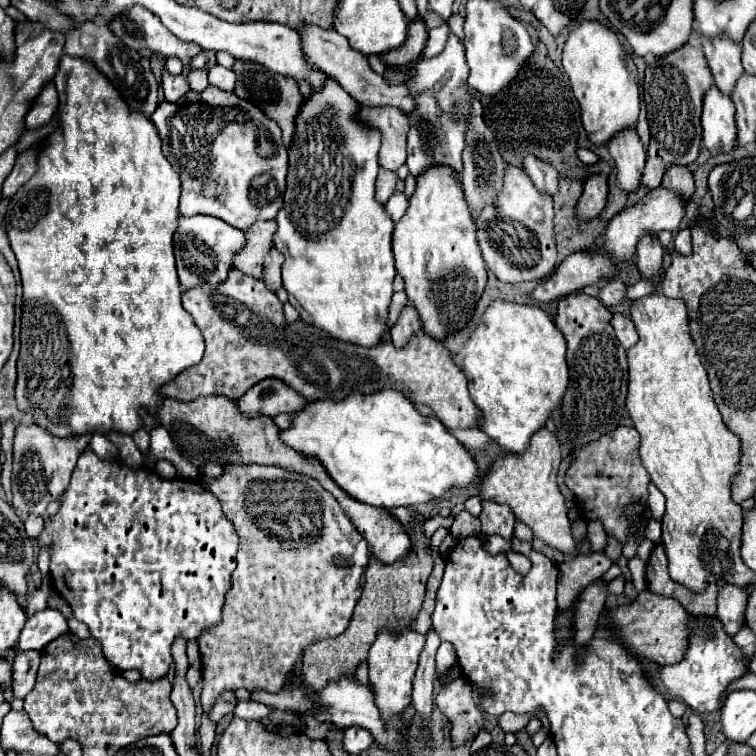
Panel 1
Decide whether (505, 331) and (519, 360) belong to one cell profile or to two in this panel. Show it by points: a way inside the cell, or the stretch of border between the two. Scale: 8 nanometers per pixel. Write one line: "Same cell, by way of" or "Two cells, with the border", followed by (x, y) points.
Same cell, by way of (514, 354)

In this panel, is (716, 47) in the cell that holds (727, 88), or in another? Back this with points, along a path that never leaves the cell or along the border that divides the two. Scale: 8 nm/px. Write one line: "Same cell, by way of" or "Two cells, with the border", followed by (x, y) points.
Same cell, by way of (727, 77)

